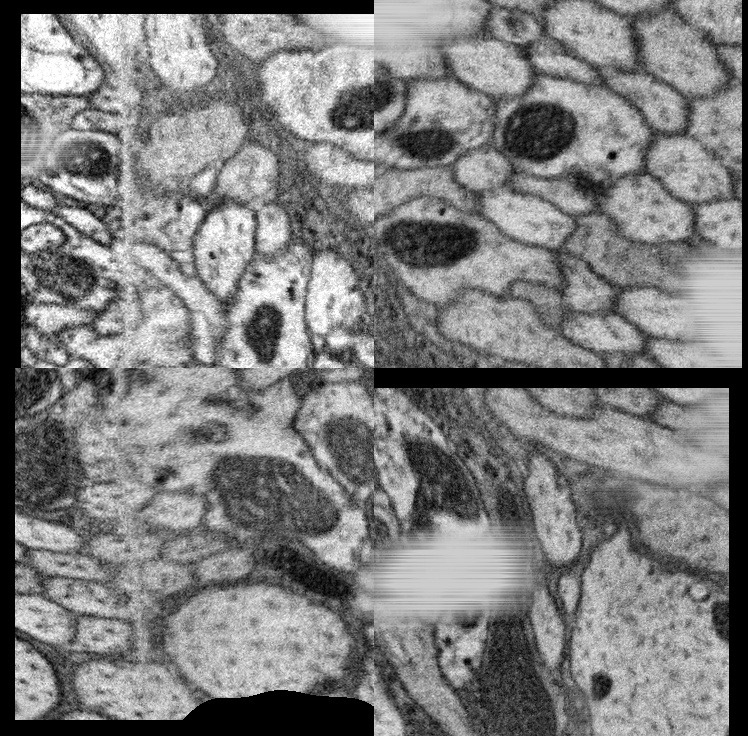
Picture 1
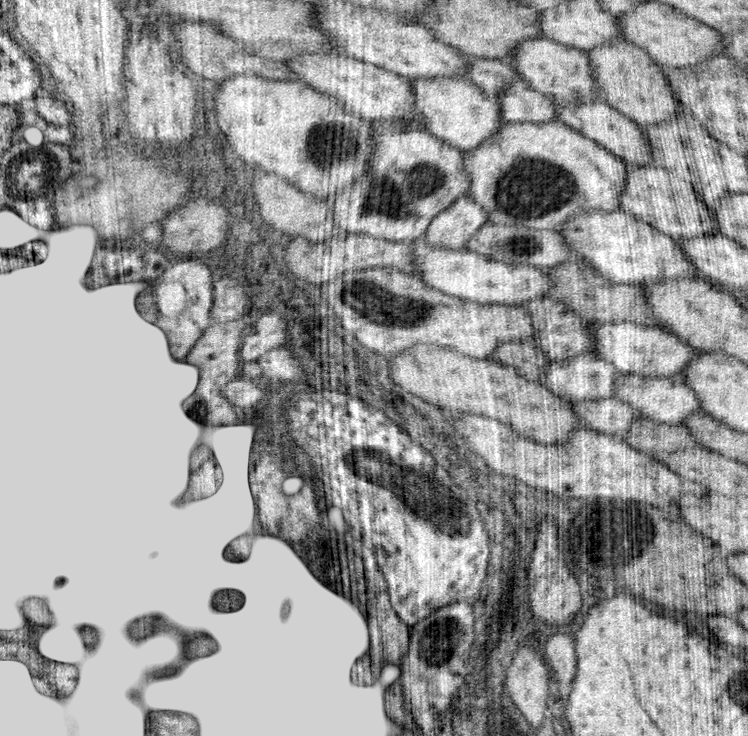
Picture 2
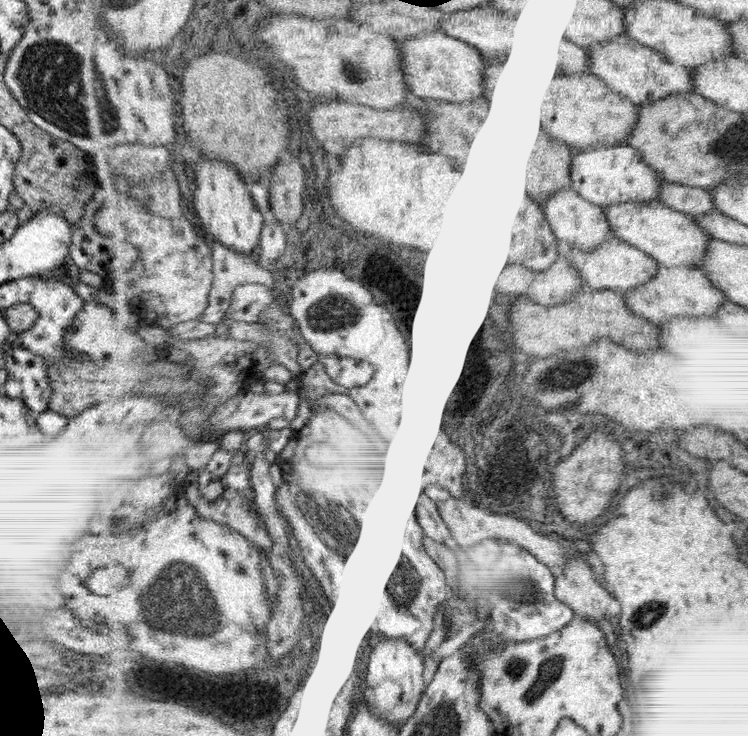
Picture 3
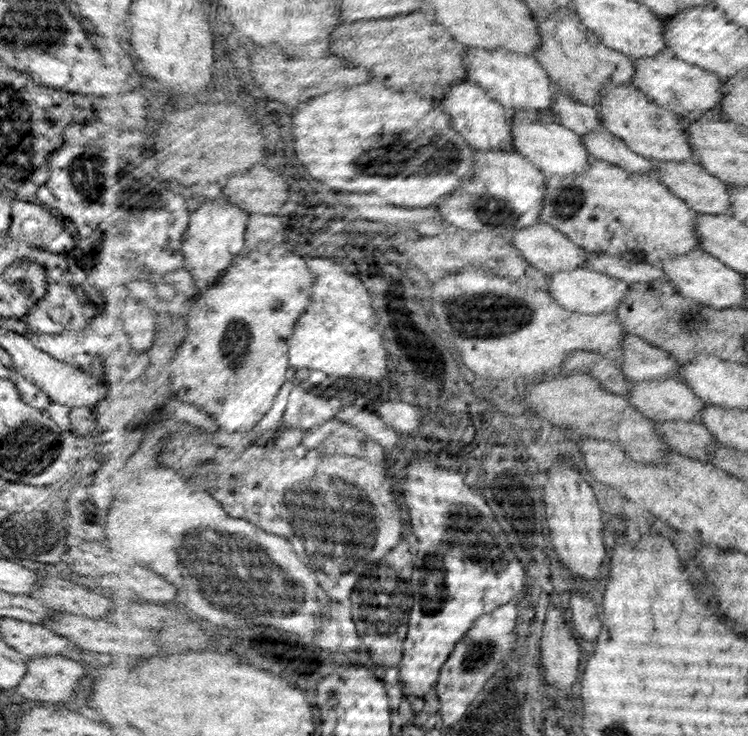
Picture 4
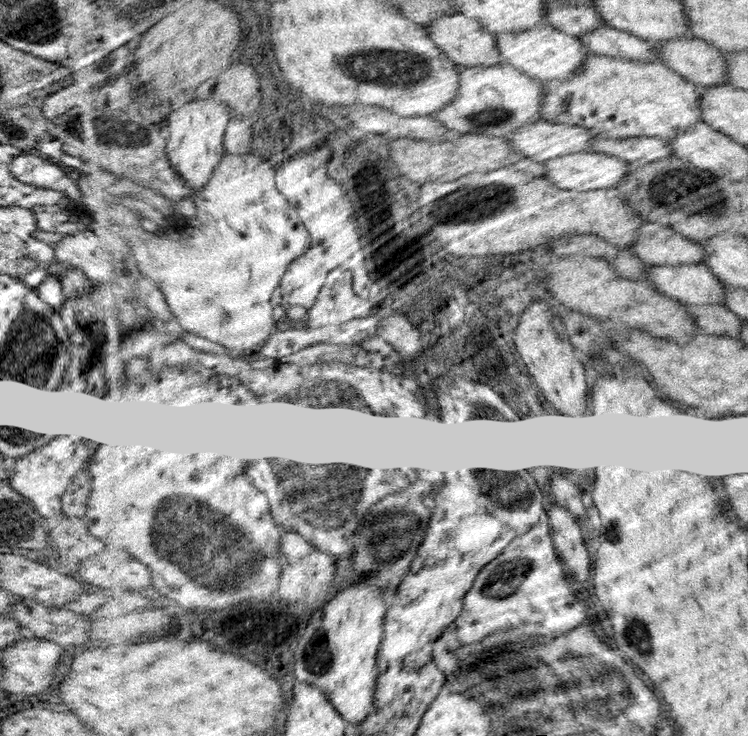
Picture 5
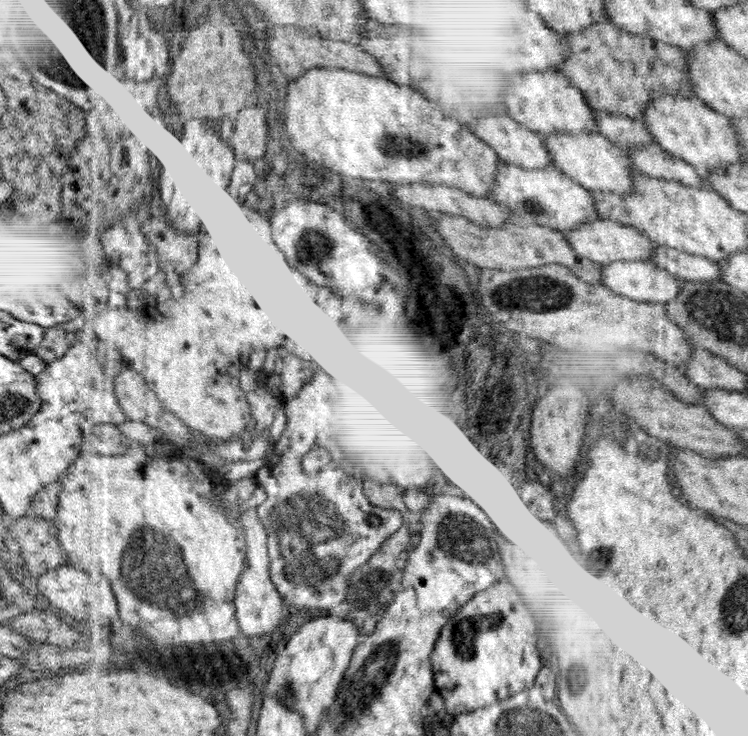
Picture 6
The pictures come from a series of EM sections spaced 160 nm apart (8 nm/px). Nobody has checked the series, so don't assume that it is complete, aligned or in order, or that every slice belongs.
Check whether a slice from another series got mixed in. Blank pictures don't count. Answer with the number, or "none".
none

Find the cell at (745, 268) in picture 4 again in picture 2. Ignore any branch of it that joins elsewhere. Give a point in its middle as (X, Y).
(669, 203)

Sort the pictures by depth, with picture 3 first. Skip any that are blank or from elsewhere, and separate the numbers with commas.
3, 6, 5, 4, 1, 2

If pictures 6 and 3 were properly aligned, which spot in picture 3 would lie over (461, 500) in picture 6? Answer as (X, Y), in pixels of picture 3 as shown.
(514, 555)

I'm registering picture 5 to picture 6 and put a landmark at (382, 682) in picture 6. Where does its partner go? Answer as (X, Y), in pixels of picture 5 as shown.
(408, 622)

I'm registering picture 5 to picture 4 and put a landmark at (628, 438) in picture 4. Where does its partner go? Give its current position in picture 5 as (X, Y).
(611, 314)

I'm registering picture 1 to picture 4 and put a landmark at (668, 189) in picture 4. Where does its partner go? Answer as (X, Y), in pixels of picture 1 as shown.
(653, 117)

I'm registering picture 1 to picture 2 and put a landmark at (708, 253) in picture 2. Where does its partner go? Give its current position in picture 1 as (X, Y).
(687, 210)

